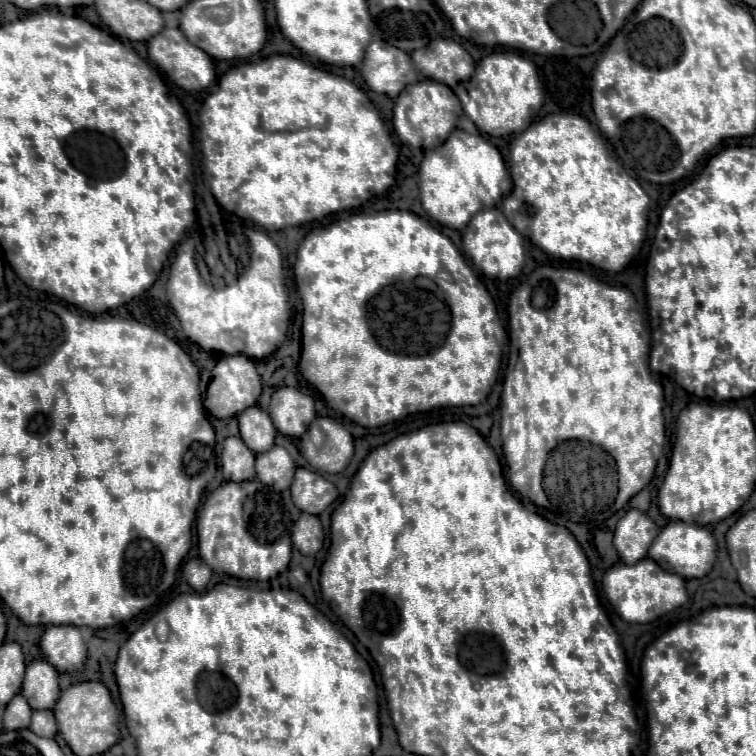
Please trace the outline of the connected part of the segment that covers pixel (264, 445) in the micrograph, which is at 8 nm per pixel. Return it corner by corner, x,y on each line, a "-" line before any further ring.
258,406
246,408
246,412
238,414
238,426
240,426
240,436
244,444
254,452
266,452
268,448
274,446
276,438
276,428
268,416
268,412
260,410

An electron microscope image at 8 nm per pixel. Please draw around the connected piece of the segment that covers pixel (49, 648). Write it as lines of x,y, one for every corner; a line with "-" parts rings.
48,626
40,638
40,650
58,672
72,674
86,662
86,644
76,626

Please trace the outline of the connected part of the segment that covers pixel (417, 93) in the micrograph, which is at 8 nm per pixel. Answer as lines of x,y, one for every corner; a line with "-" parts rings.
430,79
410,84
395,99
394,105
394,130
404,144
410,144
414,148
434,148
438,144
444,144
444,140
455,128
458,116
462,114
460,100
454,96
454,92
446,84

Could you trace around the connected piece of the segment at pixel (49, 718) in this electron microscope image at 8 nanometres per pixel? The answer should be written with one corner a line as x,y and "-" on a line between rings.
42,710
42,712
34,712
32,714
32,724
30,730
38,736
46,736
46,738
54,738
56,736
56,720
54,714
50,710

